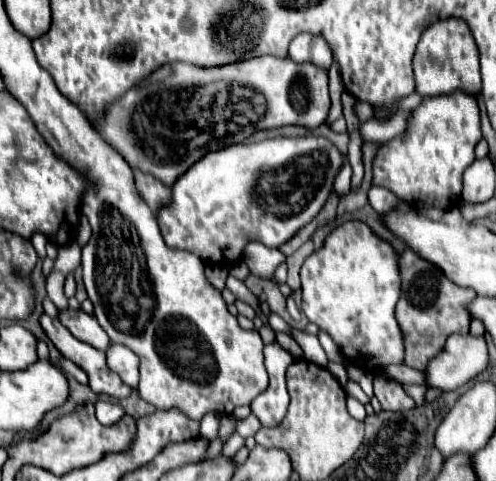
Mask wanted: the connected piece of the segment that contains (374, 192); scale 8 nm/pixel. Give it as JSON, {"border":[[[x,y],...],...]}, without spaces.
{"border":[[[374,185],[368,191],[368,201],[378,213],[390,213],[390,211],[396,211],[396,207],[400,203],[400,197],[392,195],[392,191],[388,191],[386,187],[376,187]]]}

